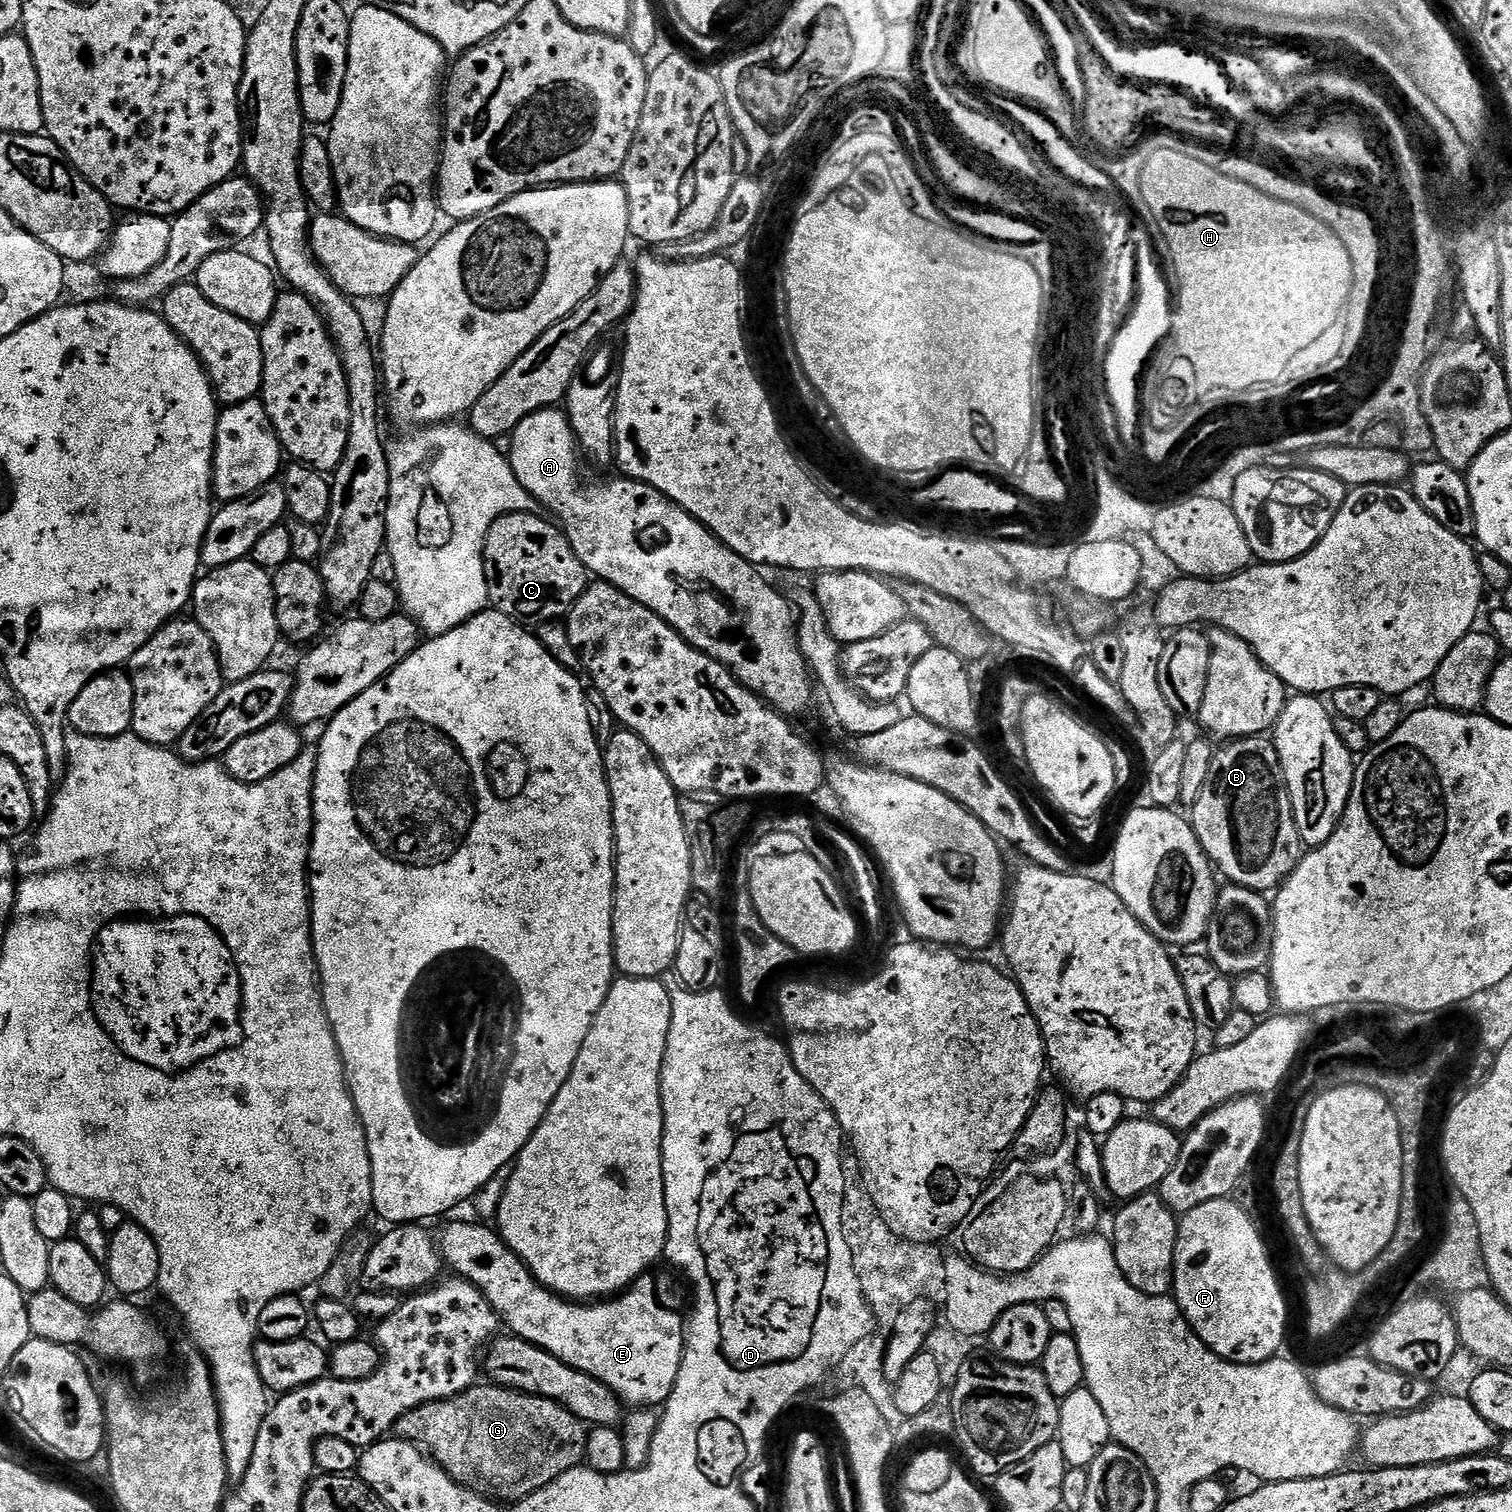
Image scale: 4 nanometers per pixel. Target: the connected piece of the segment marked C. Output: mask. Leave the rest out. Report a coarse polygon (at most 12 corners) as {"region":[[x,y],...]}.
{"region":[[512,512],[484,536],[489,601],[565,617],[590,583],[567,536]]}

